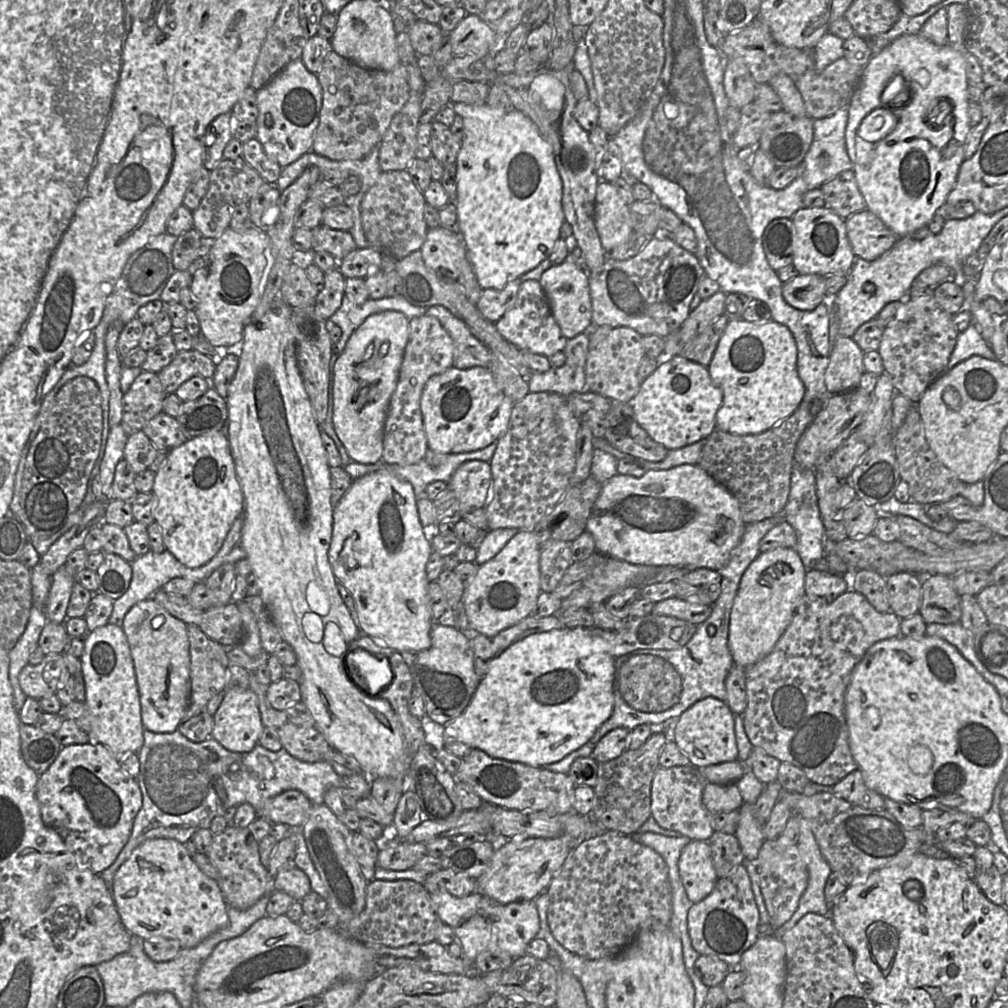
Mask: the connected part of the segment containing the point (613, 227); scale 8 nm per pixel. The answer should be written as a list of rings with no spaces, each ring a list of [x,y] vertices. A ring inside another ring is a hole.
[[[607,181],[597,185],[594,222],[606,252],[626,243],[633,232],[629,206]]]

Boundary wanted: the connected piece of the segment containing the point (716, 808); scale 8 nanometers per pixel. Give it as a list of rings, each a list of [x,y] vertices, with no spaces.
[[[707,782],[702,794],[703,805],[712,813],[739,810],[744,803],[736,783],[719,785]]]

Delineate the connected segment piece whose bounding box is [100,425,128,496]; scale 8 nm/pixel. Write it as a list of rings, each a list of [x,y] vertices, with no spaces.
[[[122,425],[110,427],[103,459],[100,464],[102,492],[108,496],[112,490],[112,483],[116,465],[124,458],[124,449],[128,435]]]

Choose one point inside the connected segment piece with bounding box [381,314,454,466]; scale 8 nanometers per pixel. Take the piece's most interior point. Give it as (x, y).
(429, 351)

